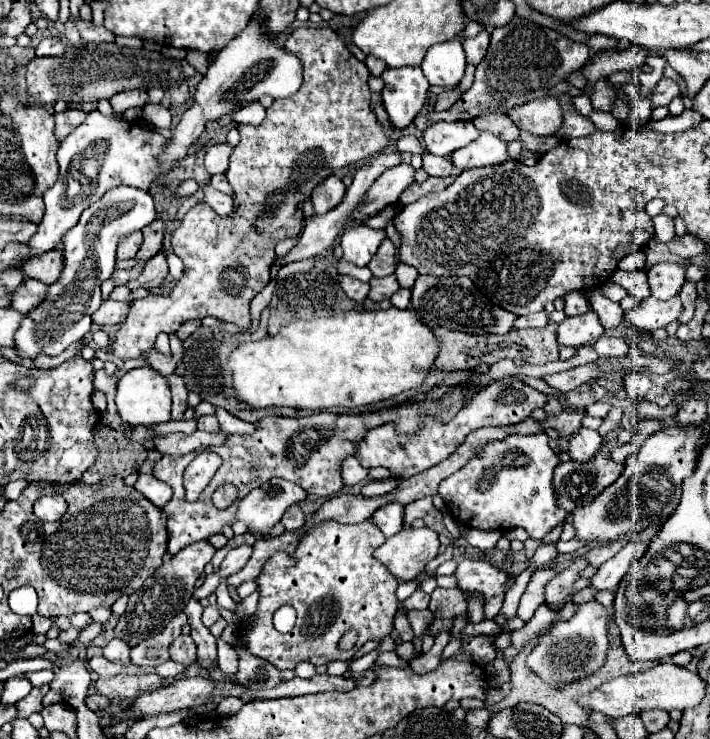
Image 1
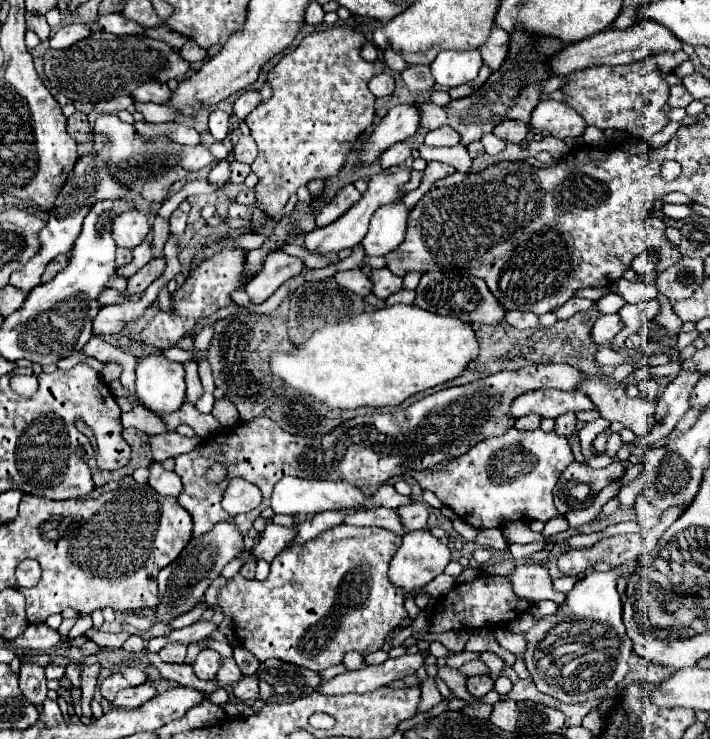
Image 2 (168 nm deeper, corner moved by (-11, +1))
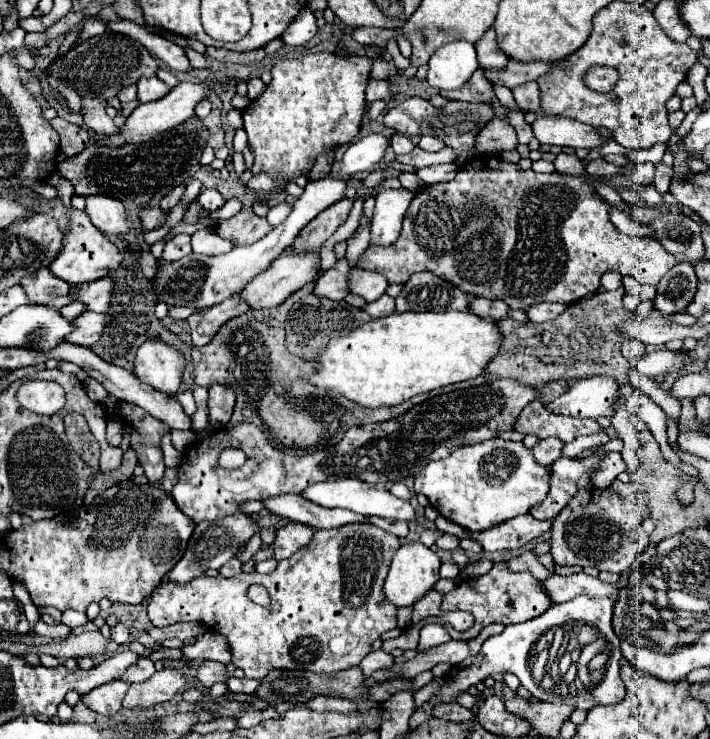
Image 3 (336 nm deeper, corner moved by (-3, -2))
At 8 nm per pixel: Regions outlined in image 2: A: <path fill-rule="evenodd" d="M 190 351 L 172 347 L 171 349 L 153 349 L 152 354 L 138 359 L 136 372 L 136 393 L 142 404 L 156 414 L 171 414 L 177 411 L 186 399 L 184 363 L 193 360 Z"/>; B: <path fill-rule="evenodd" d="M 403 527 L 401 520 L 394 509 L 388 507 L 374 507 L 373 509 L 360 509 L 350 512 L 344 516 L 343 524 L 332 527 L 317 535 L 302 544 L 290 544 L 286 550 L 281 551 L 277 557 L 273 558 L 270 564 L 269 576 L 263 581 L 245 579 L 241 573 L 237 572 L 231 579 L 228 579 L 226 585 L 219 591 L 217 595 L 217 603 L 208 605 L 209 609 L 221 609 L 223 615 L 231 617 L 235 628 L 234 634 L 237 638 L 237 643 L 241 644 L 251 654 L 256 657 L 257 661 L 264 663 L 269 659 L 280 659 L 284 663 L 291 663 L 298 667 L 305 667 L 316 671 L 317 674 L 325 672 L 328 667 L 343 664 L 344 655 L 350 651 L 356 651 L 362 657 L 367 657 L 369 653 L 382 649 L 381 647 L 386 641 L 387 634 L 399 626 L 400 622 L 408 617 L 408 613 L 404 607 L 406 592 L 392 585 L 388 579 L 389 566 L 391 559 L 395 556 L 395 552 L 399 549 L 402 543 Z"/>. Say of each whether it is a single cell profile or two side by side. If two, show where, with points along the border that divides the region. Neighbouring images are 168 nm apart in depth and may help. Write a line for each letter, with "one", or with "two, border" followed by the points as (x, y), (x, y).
A: two, border (153, 352), (160, 352), (170, 360), (183, 364)
B: two, border (343, 524), (380, 526), (396, 531), (401, 535)

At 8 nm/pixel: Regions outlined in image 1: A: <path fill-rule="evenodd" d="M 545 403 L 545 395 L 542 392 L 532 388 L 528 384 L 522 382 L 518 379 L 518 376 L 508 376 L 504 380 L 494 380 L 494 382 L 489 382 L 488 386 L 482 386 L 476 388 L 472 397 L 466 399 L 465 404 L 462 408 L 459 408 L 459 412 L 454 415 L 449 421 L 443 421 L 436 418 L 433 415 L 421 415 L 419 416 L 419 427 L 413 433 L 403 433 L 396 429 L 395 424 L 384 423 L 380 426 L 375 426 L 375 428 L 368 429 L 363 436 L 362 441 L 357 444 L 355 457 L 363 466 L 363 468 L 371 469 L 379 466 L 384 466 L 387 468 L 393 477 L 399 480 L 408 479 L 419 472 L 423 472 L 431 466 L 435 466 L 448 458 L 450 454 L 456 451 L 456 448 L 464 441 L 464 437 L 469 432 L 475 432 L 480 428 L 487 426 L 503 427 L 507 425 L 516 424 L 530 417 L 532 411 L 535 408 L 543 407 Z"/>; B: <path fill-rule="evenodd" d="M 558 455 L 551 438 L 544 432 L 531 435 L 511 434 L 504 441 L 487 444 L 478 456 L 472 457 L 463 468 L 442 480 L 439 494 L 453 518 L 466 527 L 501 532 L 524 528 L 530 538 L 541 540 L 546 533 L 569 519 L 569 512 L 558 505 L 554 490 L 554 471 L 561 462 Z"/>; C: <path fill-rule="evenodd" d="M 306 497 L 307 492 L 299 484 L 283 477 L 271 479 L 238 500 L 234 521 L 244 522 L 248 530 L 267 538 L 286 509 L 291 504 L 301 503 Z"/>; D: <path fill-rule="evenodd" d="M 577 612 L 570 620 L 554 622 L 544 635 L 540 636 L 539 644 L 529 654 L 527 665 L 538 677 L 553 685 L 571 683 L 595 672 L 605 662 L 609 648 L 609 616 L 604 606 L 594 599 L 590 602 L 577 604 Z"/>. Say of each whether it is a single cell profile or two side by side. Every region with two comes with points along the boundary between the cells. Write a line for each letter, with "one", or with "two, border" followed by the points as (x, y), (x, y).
A: one
B: one
C: one
D: one

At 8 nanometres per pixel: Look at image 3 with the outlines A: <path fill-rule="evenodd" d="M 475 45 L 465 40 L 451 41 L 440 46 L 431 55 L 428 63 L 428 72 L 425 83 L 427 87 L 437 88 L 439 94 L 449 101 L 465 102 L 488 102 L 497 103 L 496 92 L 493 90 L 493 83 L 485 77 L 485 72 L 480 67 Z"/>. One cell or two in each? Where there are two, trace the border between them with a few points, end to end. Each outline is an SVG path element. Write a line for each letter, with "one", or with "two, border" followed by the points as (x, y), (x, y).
A: two, border (479, 66), (462, 86), (440, 91)

